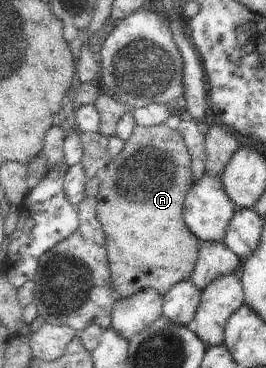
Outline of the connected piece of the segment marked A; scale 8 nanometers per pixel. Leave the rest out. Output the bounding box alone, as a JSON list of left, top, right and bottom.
[96,122,201,299]

